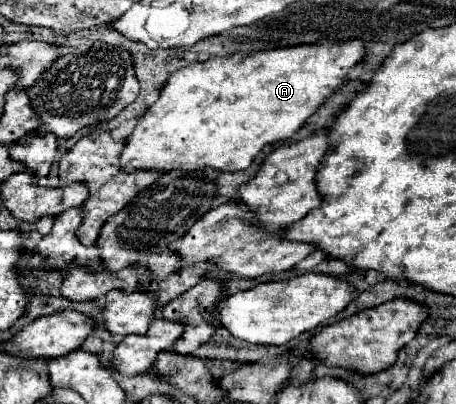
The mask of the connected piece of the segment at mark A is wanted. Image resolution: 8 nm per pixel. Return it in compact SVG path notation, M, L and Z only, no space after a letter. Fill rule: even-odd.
M350 40L338 44L314 44L262 50L252 54L234 54L226 58L212 58L190 64L174 74L160 90L160 98L138 120L134 132L126 140L120 154L118 168L124 172L156 170L194 172L202 168L216 168L220 172L246 170L254 156L266 146L288 140L318 106L346 82L346 74L364 56L364 42Z

